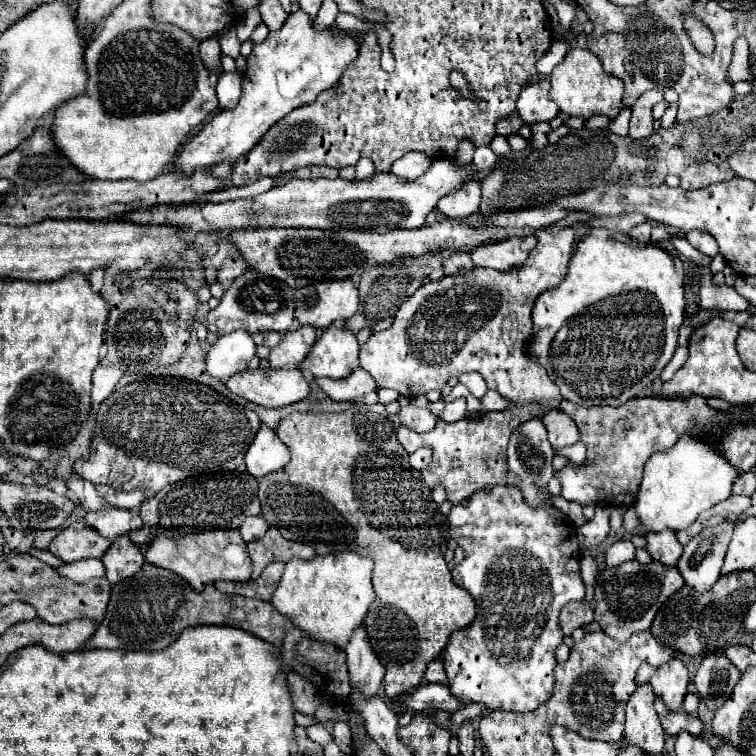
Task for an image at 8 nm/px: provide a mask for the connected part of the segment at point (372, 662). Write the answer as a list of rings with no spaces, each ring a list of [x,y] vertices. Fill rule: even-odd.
[[[362,624],[352,632],[344,652],[348,656],[346,662],[350,672],[350,684],[360,688],[362,692],[378,692],[384,678],[384,666],[374,654],[366,628]]]

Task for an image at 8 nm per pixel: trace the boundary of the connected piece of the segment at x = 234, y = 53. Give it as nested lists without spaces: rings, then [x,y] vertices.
[[[234,28],[222,32],[222,34],[218,36],[218,42],[220,42],[222,52],[224,52],[226,56],[230,56],[230,58],[238,58],[238,56],[240,56],[240,42],[238,42],[238,38],[236,38],[236,30],[234,30]]]

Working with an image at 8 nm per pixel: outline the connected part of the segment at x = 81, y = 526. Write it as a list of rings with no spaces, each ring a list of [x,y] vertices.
[[[70,522],[68,528],[58,532],[50,542],[50,552],[64,562],[76,562],[82,558],[102,558],[110,548],[110,540],[100,536],[84,522]]]

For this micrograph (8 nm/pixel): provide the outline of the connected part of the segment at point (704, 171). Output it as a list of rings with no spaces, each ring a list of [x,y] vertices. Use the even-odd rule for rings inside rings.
[[[700,162],[688,166],[680,174],[680,188],[684,190],[698,190],[698,186],[710,186],[720,180],[730,180],[734,176],[732,170],[722,172],[714,162]]]

